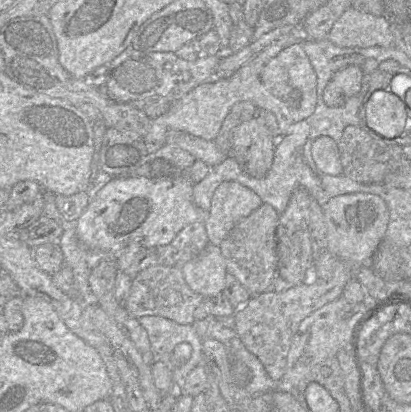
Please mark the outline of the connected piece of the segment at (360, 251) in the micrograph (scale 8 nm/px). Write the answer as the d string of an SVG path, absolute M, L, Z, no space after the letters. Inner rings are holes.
M354 192L331 198L323 207L327 226L327 250L337 259L354 266L369 262L383 241L389 221L389 210L376 194Z

